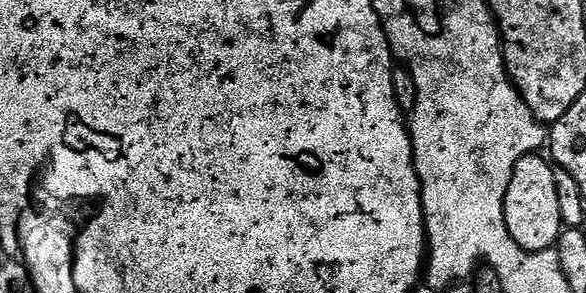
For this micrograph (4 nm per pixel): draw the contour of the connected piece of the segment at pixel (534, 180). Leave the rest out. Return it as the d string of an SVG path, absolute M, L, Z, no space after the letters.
M536 152L517 160L513 180L509 180L509 192L505 192L505 224L509 228L509 236L513 236L521 248L532 252L551 250L564 229L561 204L557 204L557 184L553 180L555 166L543 156Z

